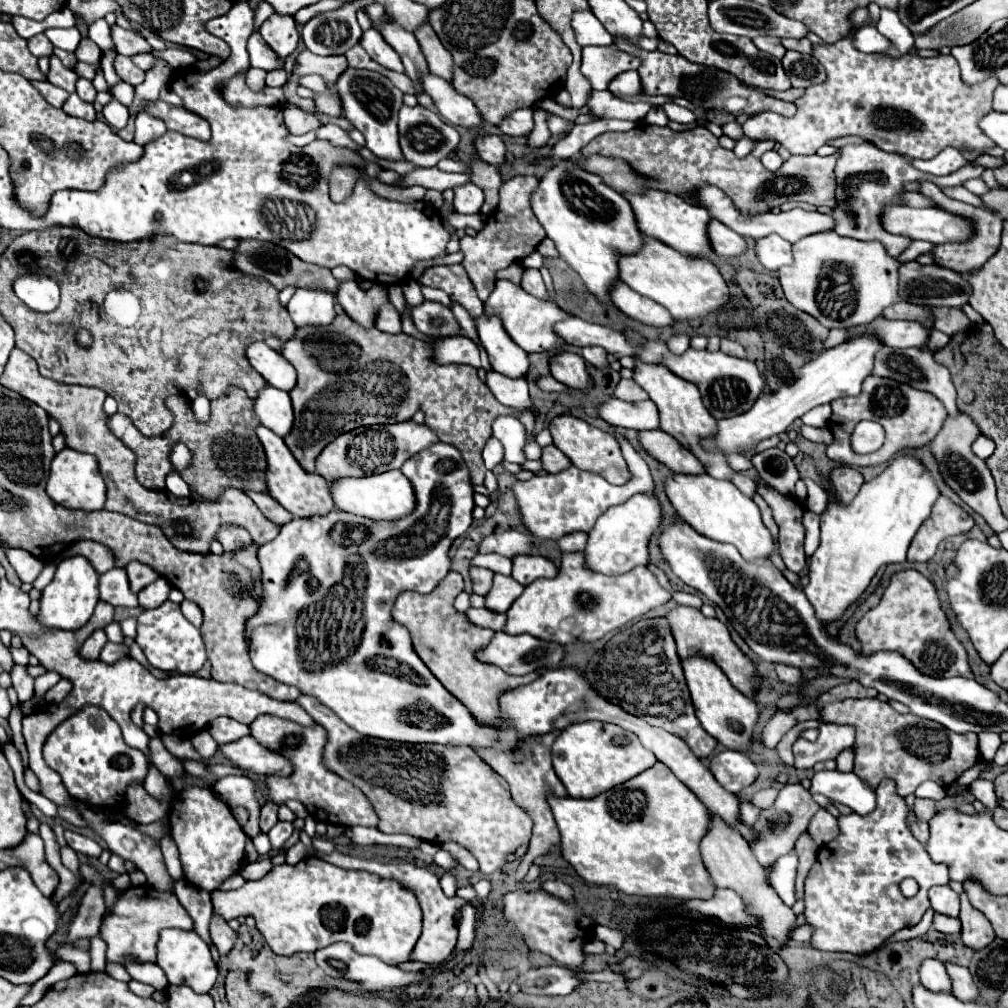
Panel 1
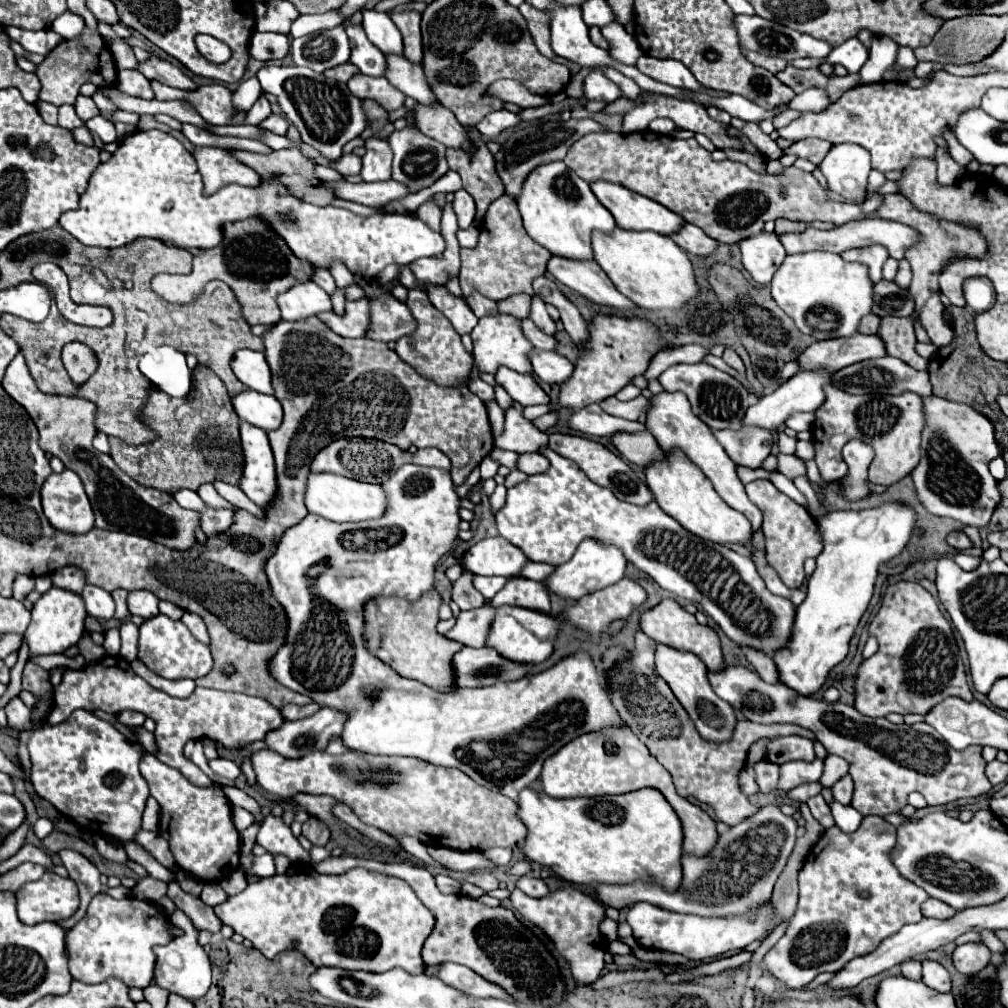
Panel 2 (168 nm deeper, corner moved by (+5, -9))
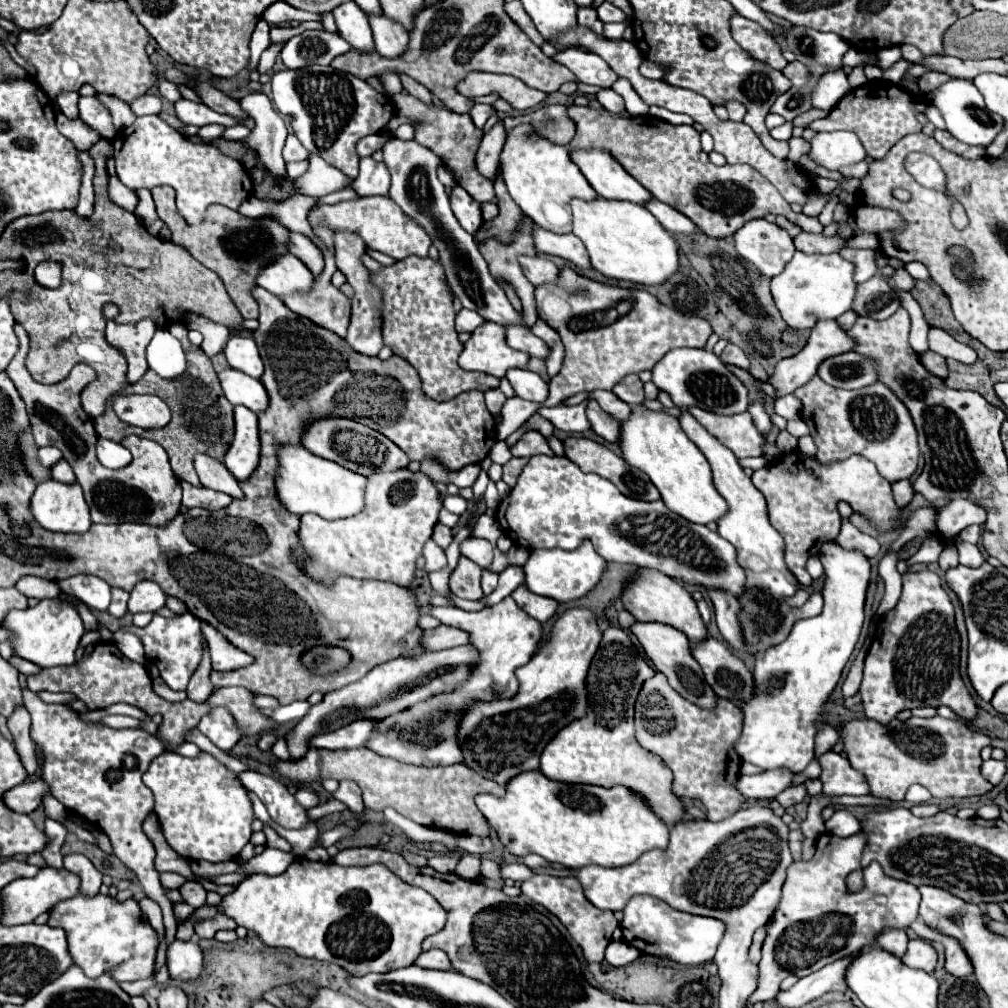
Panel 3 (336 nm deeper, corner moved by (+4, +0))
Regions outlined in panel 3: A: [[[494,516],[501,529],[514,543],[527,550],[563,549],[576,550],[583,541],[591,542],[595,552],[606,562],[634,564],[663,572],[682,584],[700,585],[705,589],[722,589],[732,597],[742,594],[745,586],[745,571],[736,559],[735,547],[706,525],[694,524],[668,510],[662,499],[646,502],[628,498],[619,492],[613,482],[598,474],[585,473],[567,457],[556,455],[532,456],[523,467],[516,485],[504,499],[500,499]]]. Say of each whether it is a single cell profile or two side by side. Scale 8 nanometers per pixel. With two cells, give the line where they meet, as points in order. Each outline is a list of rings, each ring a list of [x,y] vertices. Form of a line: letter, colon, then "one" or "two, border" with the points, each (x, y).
A: one

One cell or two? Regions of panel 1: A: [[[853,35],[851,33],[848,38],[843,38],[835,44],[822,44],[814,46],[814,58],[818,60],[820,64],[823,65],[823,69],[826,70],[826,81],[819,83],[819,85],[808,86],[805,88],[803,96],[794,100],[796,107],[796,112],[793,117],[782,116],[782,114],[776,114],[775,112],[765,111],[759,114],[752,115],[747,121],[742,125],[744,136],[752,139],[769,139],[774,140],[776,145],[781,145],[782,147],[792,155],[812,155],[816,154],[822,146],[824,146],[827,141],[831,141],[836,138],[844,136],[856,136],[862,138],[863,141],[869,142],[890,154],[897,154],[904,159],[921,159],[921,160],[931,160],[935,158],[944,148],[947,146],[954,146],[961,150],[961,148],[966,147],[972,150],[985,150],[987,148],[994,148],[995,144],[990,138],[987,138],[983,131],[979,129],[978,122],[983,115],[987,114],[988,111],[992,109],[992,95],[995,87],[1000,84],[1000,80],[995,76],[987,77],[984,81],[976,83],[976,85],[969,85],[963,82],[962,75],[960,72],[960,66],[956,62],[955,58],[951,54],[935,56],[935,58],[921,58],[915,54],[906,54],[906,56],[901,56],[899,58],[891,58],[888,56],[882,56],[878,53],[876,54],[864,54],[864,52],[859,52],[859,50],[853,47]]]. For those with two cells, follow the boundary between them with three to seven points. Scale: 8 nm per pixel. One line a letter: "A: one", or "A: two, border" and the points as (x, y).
A: one

